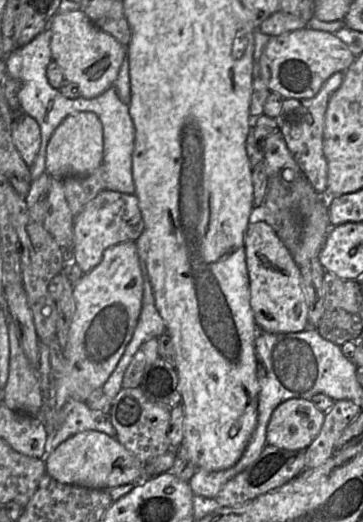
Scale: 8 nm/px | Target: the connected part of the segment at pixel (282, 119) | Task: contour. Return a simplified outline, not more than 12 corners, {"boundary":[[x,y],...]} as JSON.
{"boundary":[[345,72],[310,99],[284,99],[275,118],[316,192],[327,194],[328,102]]}

